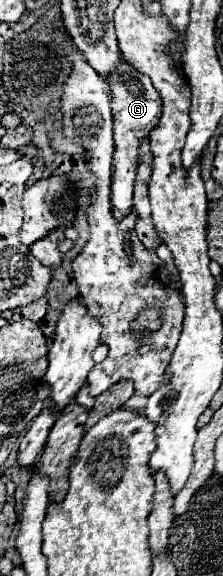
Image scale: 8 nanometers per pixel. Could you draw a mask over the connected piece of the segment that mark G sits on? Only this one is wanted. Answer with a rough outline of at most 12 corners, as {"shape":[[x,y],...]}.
{"shape":[[126,62],[110,90],[114,116],[112,212],[134,208],[138,146],[162,100]]}

